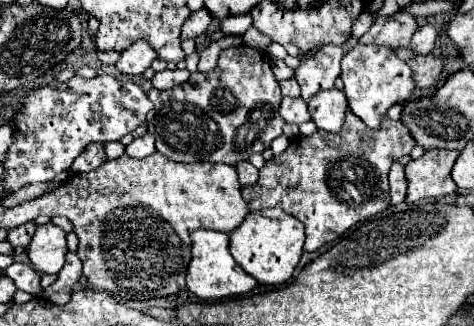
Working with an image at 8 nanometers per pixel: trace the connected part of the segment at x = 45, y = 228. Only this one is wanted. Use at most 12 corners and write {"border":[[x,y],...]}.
{"border":[[37,226],[27,256],[37,272],[59,274],[65,264],[65,232]]}

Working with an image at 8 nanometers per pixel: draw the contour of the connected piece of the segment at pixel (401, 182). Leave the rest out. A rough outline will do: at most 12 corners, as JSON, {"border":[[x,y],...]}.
{"border":[[397,162],[389,172],[391,204],[401,204],[407,194],[403,166]]}

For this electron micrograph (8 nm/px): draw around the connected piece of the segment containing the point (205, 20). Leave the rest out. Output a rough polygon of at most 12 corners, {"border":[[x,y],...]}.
{"border":[[191,12],[181,28],[181,40],[197,38],[207,30],[211,12]]}

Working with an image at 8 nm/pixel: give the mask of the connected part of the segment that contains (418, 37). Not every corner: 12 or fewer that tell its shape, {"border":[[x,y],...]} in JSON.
{"border":[[421,26],[411,38],[413,52],[427,56],[435,46],[433,26]]}

